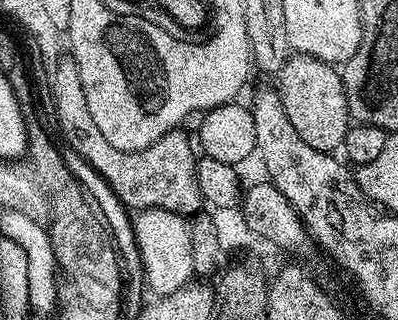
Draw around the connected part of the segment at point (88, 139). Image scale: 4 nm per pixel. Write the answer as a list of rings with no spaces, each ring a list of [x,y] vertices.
[[[63,56],[58,59],[57,64],[59,67],[56,68],[55,74],[53,70],[49,89],[55,98],[62,141],[70,149],[77,151],[107,181],[109,188],[113,188],[113,192],[127,207],[128,211],[138,212],[149,208],[161,208],[165,212],[184,216],[194,216],[202,211],[205,203],[201,196],[201,188],[197,184],[197,172],[195,171],[197,150],[193,142],[193,147],[191,147],[190,140],[183,135],[184,131],[182,129],[170,130],[165,136],[161,136],[161,140],[157,140],[149,148],[137,152],[121,152],[117,148],[113,148],[113,144],[109,144],[109,140],[105,140],[105,136],[101,136],[97,124],[93,124],[93,116],[89,116],[89,104],[85,104],[85,88],[81,88],[81,72],[77,68],[75,59],[70,56]]]

